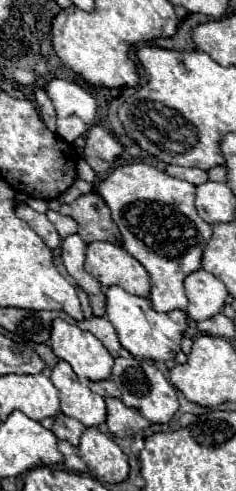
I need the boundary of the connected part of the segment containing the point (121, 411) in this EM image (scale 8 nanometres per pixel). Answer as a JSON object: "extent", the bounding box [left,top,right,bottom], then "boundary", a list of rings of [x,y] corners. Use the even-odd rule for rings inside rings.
{"extent":[106,397,150,437],"boundary":[[[106,397],[106,407],[108,407],[108,431],[114,437],[134,437],[138,431],[150,427],[150,423],[140,415],[138,409],[126,407],[120,399]]]}

